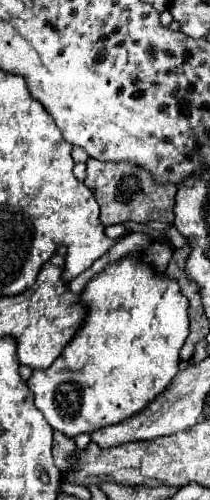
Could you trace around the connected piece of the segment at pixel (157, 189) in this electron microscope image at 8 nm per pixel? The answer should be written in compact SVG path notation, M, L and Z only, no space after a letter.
M88 159L88 175L84 185L94 193L98 205L100 205L100 221L102 225L116 225L134 221L140 225L146 225L150 221L174 221L174 197L176 187L174 185L156 185L144 169L136 169L136 165L120 163L120 165L108 165L96 159Z

